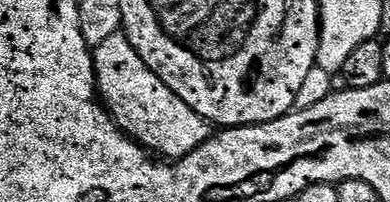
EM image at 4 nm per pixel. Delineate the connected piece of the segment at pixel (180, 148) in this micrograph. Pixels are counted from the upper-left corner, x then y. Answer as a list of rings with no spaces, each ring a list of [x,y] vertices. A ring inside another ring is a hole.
[[[125,34],[108,37],[99,47],[93,48],[92,60],[96,91],[110,118],[117,124],[118,130],[125,131],[147,151],[177,161],[210,138],[211,124],[184,106],[162,84],[160,77],[156,77],[156,73],[140,61]]]

